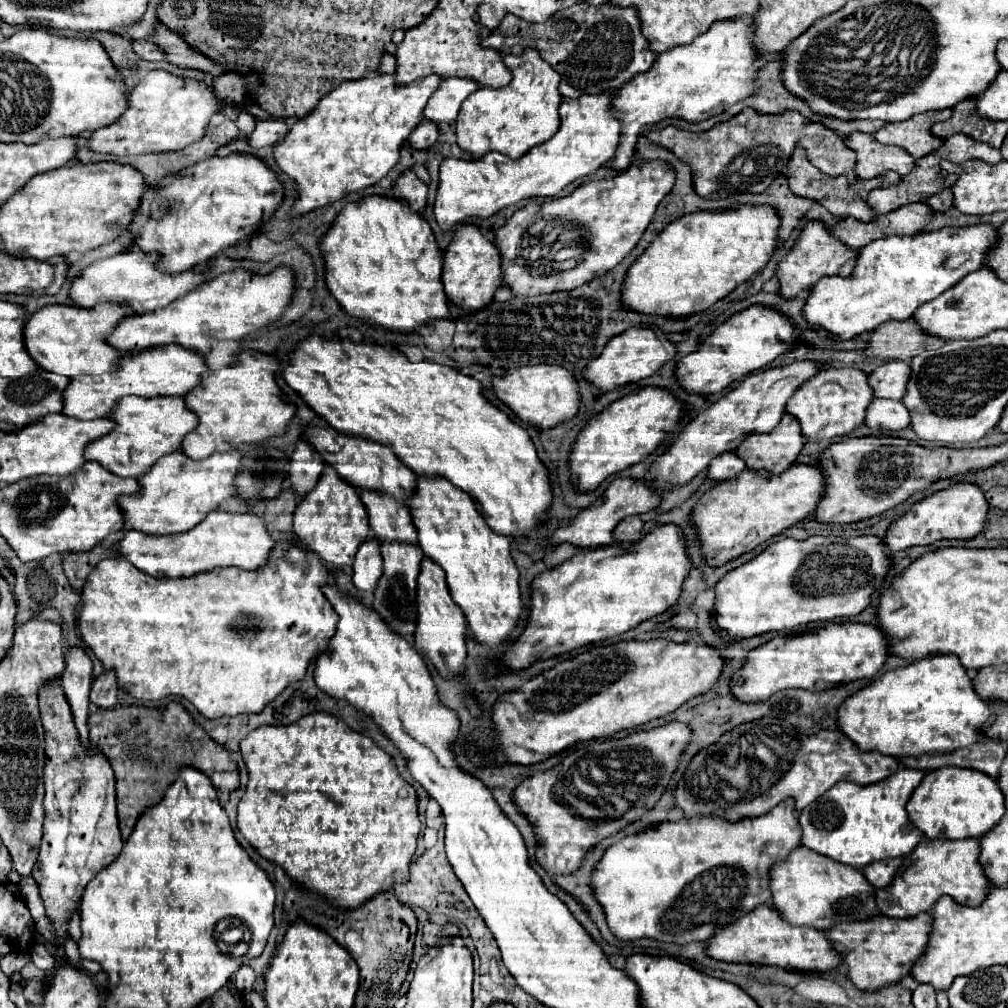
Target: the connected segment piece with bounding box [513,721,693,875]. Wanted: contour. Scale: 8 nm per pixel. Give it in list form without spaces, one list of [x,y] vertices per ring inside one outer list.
[[[671,721],[651,731],[631,733],[623,739],[583,743],[575,751],[571,751],[559,765],[527,777],[515,789],[513,799],[519,811],[523,811],[525,817],[529,817],[529,821],[535,827],[539,839],[539,851],[537,851],[539,865],[551,875],[577,873],[583,857],[591,847],[619,833],[621,829],[635,823],[635,819],[639,819],[641,815],[645,815],[655,807],[655,803],[663,797],[665,789],[669,787],[669,779],[673,779],[683,759],[685,747],[691,743],[691,739],[693,739],[693,731],[685,723]]]

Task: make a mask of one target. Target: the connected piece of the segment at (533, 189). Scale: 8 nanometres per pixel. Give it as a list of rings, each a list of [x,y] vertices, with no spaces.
[[[603,91],[597,95],[581,95],[577,99],[563,99],[559,105],[559,131],[517,161],[507,161],[501,153],[487,153],[471,161],[453,157],[445,159],[441,163],[441,181],[435,199],[435,219],[439,227],[449,231],[455,223],[471,215],[491,217],[499,209],[515,205],[527,197],[555,197],[565,185],[611,163],[621,139],[621,121],[611,107],[615,95],[617,91]]]

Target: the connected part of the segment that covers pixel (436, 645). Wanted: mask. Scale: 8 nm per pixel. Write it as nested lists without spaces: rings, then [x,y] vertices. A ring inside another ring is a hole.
[[[423,557],[421,573],[417,579],[417,615],[415,649],[421,649],[421,653],[435,665],[443,679],[455,679],[463,675],[467,661],[467,621],[449,595],[443,569],[429,557]]]

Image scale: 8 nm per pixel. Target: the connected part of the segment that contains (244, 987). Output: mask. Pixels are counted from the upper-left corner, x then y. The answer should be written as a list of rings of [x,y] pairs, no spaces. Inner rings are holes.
[[[241,965],[241,969],[235,973],[235,981],[237,981],[237,987],[241,987],[241,991],[247,993],[253,989],[255,971],[249,965]]]

